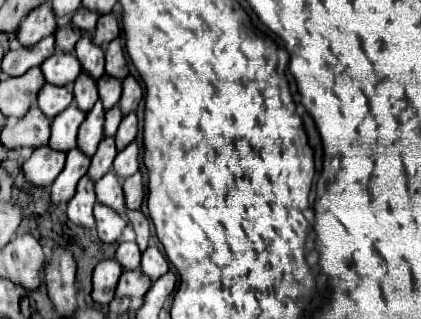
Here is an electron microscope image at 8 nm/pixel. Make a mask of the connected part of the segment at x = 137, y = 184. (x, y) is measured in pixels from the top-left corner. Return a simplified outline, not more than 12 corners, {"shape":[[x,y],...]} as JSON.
{"shape":[[141,171],[125,179],[125,205],[139,209],[145,195]]}

